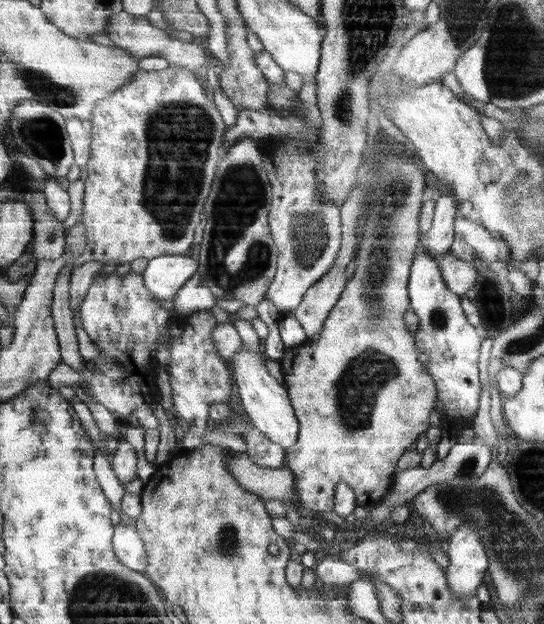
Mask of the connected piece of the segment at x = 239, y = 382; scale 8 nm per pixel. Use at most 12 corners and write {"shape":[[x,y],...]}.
{"shape":[[264,353],[229,363],[245,413],[287,449],[299,433],[286,388]]}

